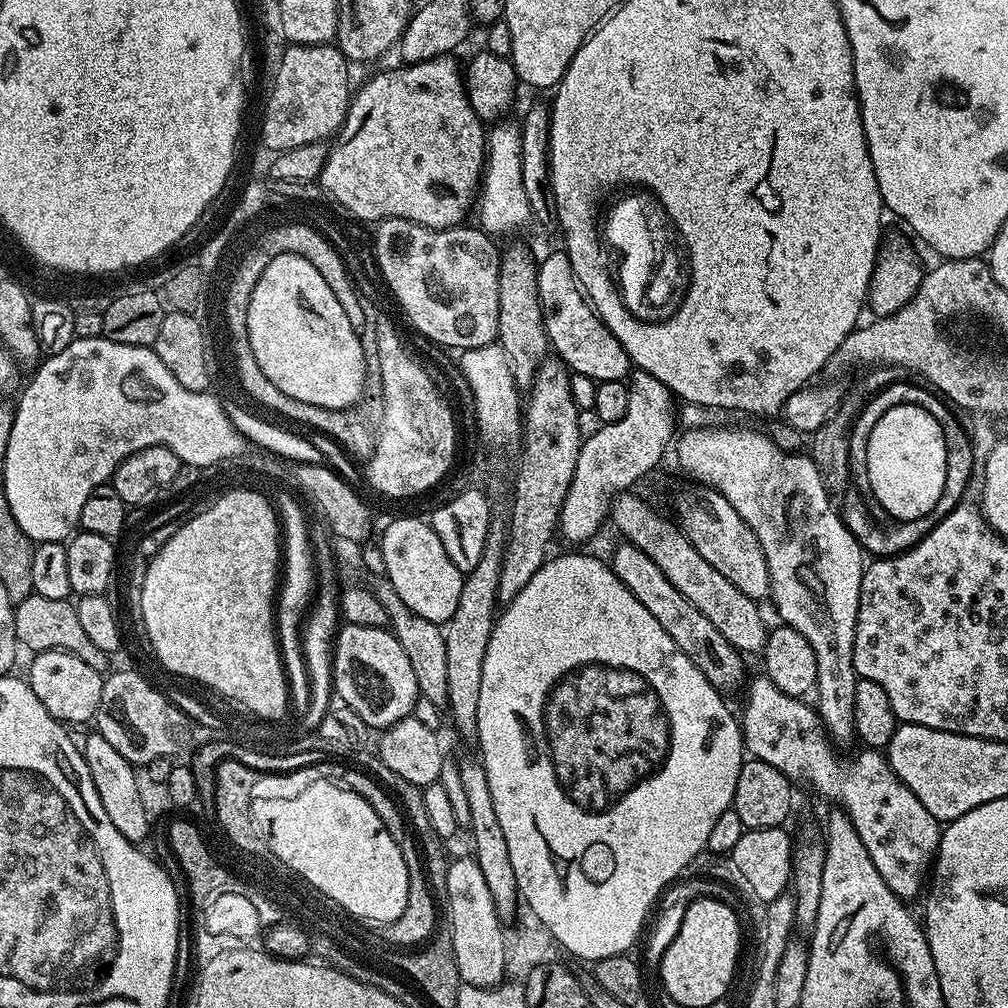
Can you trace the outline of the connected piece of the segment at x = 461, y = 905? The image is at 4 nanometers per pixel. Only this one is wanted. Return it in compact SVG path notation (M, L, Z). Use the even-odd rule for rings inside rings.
M471 855L460 856L453 859L446 870L446 882L442 885L444 900L442 896L442 912L448 915L447 939L452 942L454 958L458 966L461 985L469 984L479 988L495 988L497 984L505 979L503 966L503 940L506 931L505 925L496 913L494 900L491 898L490 888L486 886L482 870Z

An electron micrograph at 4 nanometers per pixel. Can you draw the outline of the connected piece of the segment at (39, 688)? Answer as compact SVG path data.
M50 650L38 652L31 657L32 665L28 668L26 679L34 690L38 702L46 706L46 710L55 720L65 725L84 724L93 719L98 710L98 702L102 702L102 686L105 677L94 666L86 666L82 658L69 652Z

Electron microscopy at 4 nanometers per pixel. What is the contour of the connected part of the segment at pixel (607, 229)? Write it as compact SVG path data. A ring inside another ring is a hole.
M632 190L629 196L624 196L612 209L608 212L608 217L602 220L602 240L609 249L620 255L620 265L614 268L614 276L618 281L620 289L620 297L624 299L624 308L630 310L630 314L634 314L634 310L638 314L642 314L642 320L646 319L646 310L640 306L642 302L642 262L640 262L640 246L642 250L648 246L648 236L650 230L644 230L642 224L648 228L650 222L654 224L662 224L662 220L669 220L666 210L660 205L659 200L647 190ZM640 306L640 308L638 308Z

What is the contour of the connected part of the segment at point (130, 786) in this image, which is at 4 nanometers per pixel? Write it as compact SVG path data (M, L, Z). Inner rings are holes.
M95 730L82 740L82 751L84 761L90 770L90 778L94 778L94 790L98 790L98 798L102 798L102 806L106 809L106 814L110 817L110 822L114 822L118 834L126 838L131 844L139 845L140 840L148 836L148 808L144 805L144 796L140 793L140 784L136 781L137 769L102 734Z

